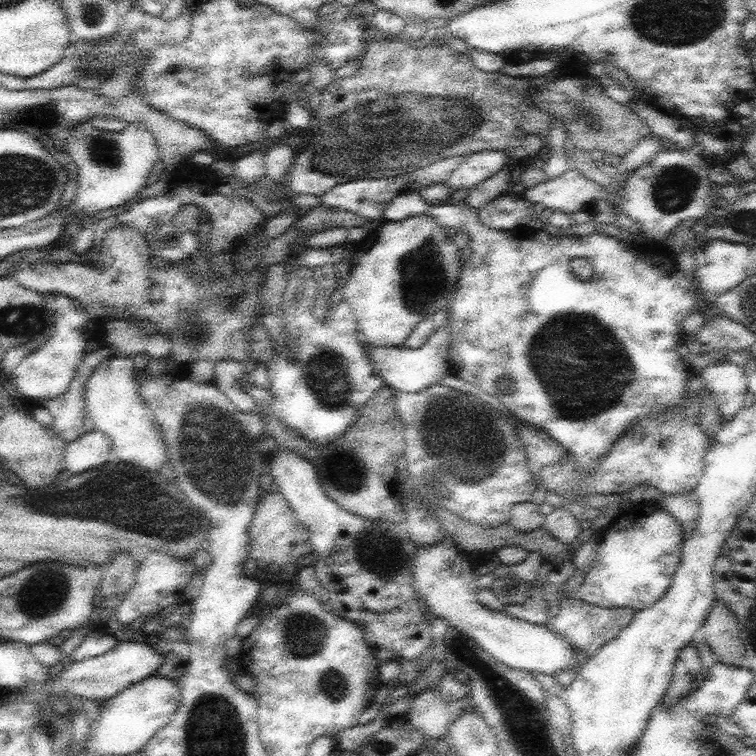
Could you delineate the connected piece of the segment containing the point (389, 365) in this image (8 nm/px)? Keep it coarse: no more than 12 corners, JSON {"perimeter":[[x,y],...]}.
{"perimeter":[[450,325],[420,348],[367,347],[386,386],[420,392],[448,373]]}

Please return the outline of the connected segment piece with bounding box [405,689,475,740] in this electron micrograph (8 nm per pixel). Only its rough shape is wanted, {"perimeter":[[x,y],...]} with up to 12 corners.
{"perimeter":[[436,689],[418,694],[405,715],[426,738],[442,739],[470,711],[468,695],[446,702]]}

